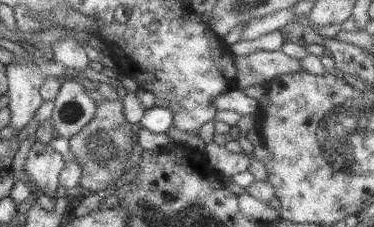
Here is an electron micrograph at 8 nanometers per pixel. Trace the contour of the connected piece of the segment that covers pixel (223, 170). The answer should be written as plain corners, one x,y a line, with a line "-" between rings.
215,142
206,144
204,154
212,169
220,172
224,178
249,169
250,160
246,154
230,152
225,146
222,147

